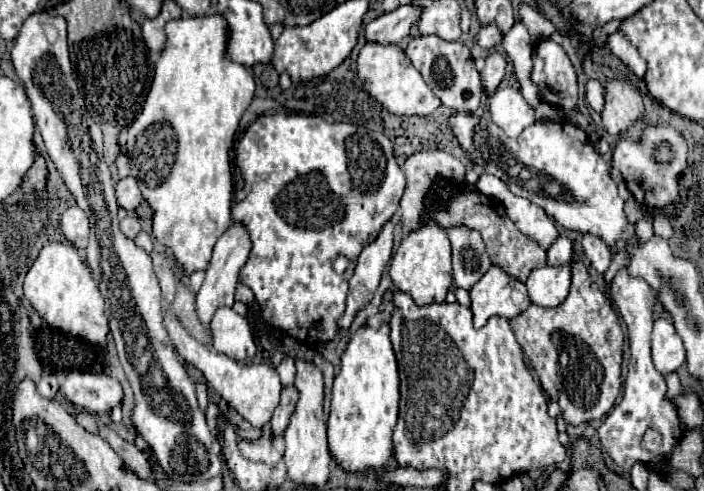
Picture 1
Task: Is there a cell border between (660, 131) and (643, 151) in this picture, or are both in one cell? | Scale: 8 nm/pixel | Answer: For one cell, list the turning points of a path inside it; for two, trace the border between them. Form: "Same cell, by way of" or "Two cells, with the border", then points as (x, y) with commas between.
Same cell, by way of (646, 146)

